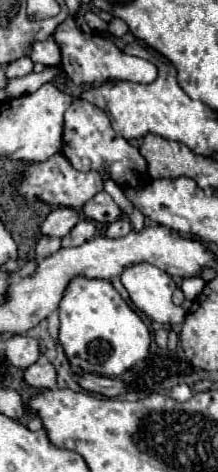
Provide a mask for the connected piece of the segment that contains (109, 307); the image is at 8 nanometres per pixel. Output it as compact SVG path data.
M74 278L60 300L60 344L72 366L102 376L120 376L148 356L150 330L122 300L110 280Z

